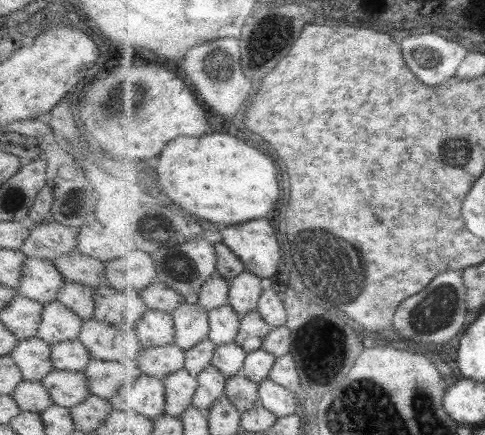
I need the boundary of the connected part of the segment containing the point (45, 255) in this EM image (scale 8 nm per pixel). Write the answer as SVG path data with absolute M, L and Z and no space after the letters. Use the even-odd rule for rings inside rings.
M43 221L29 227L30 233L19 247L25 257L55 260L76 249L77 228L67 228L57 222Z

